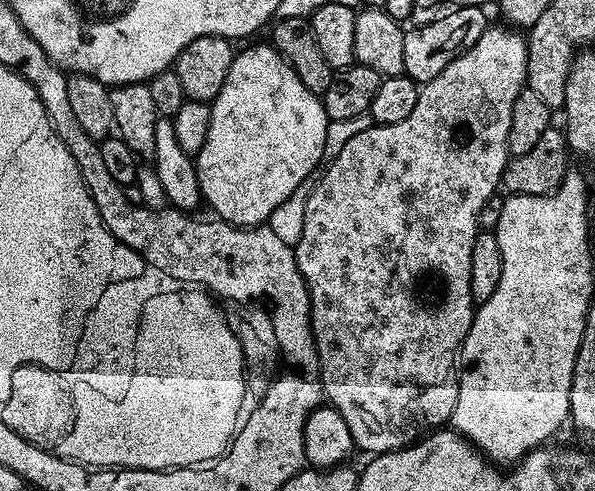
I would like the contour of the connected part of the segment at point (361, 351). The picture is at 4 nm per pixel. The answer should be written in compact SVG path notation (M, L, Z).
M491 29L475 46L472 44L462 55L456 57L443 74L431 81L430 85L422 86L421 92L415 97L415 106L404 121L395 125L379 125L368 131L360 132L358 137L352 137L346 143L347 146L335 157L335 162L327 169L327 174L315 185L315 190L306 198L307 214L304 217L304 233L297 245L299 271L306 281L310 290L311 308L313 321L316 326L324 325L331 332L343 361L347 364L347 374L343 377L343 394L339 397L337 410L342 414L345 423L349 425L349 431L355 440L355 449L371 453L367 455L382 455L390 453L400 444L399 437L395 432L402 425L418 419L422 413L431 413L435 404L442 395L442 385L451 377L451 368L456 368L457 354L460 352L464 338L471 329L471 323L475 320L477 302L471 290L471 257L474 255L475 238L481 232L479 226L479 212L484 212L483 189L475 189L471 197L467 197L467 189L461 189L461 199L469 201L451 201L451 193L459 193L461 165L451 165L451 141L460 132L463 120L467 112L478 103L482 97L486 99L511 99L518 94L523 87L513 79L511 75L515 65L519 65L527 59L528 42L518 37L518 32L507 29Z

